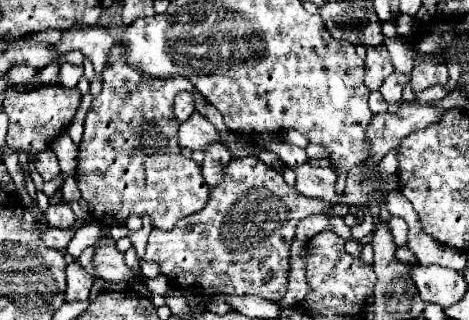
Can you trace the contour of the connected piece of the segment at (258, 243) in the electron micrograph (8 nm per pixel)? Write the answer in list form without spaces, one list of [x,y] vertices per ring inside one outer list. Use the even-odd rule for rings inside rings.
[[[256,155],[232,159],[226,167],[224,181],[210,191],[210,199],[206,207],[194,215],[188,215],[176,223],[172,231],[152,229],[144,261],[154,261],[162,267],[162,275],[166,275],[176,285],[188,285],[198,289],[200,293],[218,291],[226,295],[248,295],[254,293],[258,297],[278,301],[286,293],[286,269],[288,269],[288,251],[294,239],[296,225],[314,213],[328,213],[332,203],[324,199],[306,197],[290,187],[282,173],[264,165]]]

